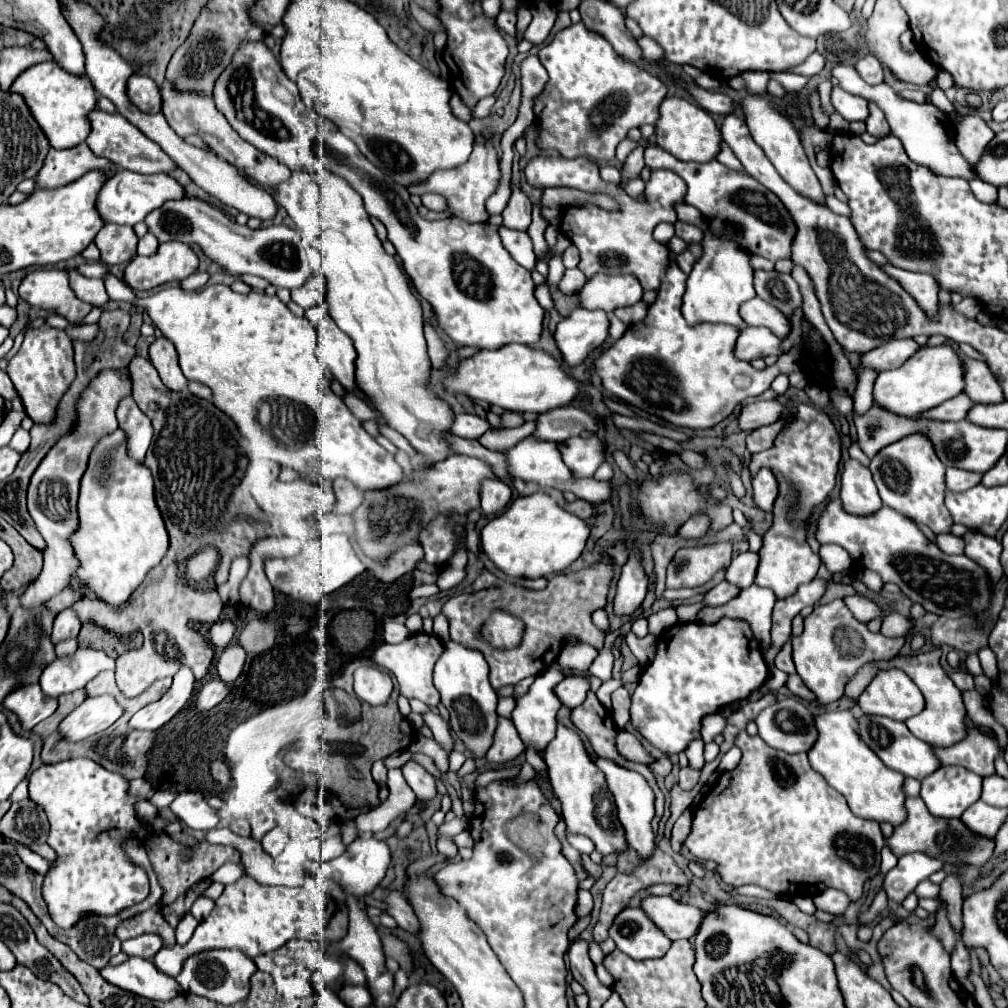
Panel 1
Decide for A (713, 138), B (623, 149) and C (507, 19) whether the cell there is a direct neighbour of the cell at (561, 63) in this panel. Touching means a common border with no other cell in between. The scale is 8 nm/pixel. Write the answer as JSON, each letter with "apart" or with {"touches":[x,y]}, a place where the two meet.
{"A":{"touches":[658,111]},"B":{"touches":[616,147]},"C":"apart"}

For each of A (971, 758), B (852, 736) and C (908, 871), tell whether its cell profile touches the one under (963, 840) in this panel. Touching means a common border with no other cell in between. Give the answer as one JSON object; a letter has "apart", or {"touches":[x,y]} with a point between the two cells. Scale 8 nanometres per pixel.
{"A":"apart","B":{"touches":[906,814]},"C":{"touches":[924,853]}}

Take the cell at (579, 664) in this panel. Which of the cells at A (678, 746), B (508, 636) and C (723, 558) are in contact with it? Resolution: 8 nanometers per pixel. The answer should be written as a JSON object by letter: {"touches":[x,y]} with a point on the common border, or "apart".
{"A":"apart","B":"apart","C":"apart"}

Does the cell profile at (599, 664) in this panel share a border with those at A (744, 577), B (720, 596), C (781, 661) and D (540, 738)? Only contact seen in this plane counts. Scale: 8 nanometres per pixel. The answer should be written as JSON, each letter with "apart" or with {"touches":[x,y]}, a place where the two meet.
{"A":"apart","B":"apart","C":"apart","D":"apart"}

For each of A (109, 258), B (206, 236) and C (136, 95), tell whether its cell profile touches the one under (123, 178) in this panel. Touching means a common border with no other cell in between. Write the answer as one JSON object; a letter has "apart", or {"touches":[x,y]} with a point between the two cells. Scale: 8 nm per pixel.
{"A":{"touches":[118,224]},"B":{"touches":[162,205]},"C":"apart"}

